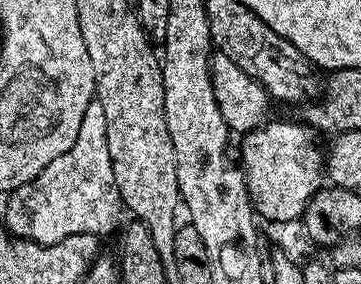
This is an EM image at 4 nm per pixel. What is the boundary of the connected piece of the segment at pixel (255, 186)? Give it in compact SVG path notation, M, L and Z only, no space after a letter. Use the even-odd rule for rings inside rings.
M265 121L257 130L250 130L243 135L240 146L240 154L244 157L242 169L244 182L248 185L248 194L252 198L253 211L261 219L268 222L292 222L303 219L306 212L306 204L322 188L326 178L326 158L322 153L322 146L316 143L317 131L310 126L305 126L303 121L296 122L272 122Z

